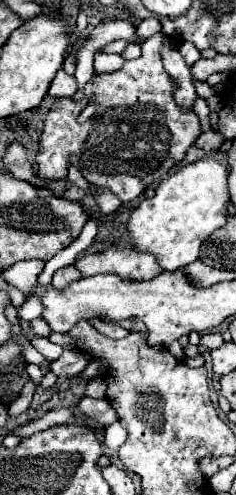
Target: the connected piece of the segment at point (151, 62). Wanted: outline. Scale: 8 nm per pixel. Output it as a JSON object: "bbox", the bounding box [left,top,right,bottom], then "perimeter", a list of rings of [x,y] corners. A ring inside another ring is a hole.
{"bbox":[37,31,201,203],"perimeter":[[[159,31],[143,41],[139,59],[125,61],[117,73],[95,75],[85,85],[85,101],[55,101],[45,119],[37,155],[41,179],[63,179],[67,175],[67,161],[71,161],[89,183],[111,189],[127,203],[149,185],[165,179],[169,169],[185,157],[187,149],[201,135],[201,125],[195,113],[179,113],[173,101],[173,81],[169,81],[161,61],[165,41],[165,33]],[[91,97],[97,99],[97,115],[89,123],[79,125],[75,119]]]}

